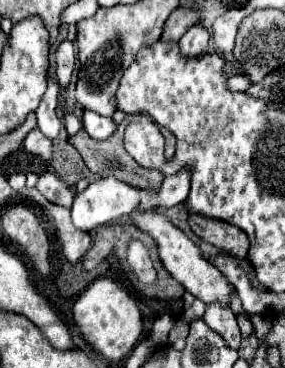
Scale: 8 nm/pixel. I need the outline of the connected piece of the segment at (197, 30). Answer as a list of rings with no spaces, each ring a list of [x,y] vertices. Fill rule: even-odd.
[[[193,25],[181,39],[179,39],[179,53],[183,57],[199,57],[205,47],[209,45],[209,31],[201,25]]]

